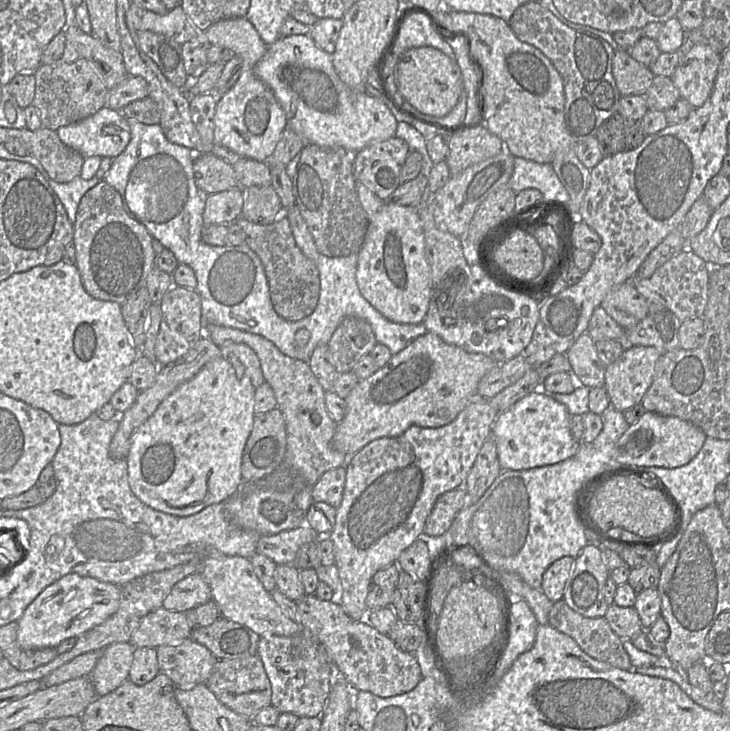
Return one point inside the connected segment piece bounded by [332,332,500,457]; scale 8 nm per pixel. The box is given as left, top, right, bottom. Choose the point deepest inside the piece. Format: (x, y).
(427, 384)

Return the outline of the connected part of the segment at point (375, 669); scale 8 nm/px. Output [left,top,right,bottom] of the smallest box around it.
[297,594,423,698]

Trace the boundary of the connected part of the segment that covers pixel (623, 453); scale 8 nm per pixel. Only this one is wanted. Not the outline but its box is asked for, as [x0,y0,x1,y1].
[613,412,706,468]

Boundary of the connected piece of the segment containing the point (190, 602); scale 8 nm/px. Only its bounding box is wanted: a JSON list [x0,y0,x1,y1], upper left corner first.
[163,573,212,612]

